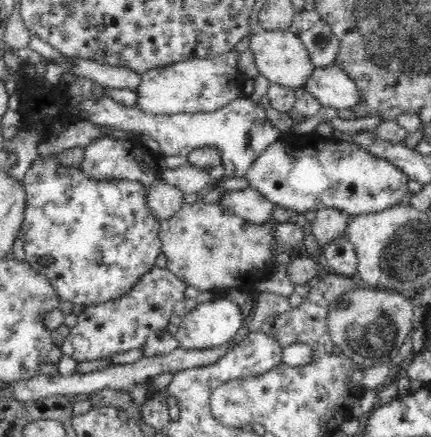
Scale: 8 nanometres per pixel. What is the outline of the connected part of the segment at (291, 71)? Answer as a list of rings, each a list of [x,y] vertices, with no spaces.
[[[260,28],[248,39],[247,49],[252,52],[252,59],[259,74],[264,75],[270,84],[294,89],[302,87],[302,85],[306,85],[308,77],[315,69],[315,64],[311,62],[307,48],[294,32]]]

